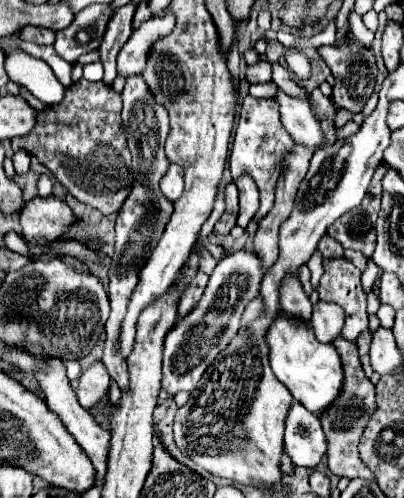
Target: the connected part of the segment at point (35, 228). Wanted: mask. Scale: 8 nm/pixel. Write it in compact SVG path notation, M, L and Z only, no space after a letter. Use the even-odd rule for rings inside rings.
M38 196L26 204L20 216L20 224L28 242L44 246L48 242L60 240L68 232L68 228L80 224L80 220L64 200L56 196Z

